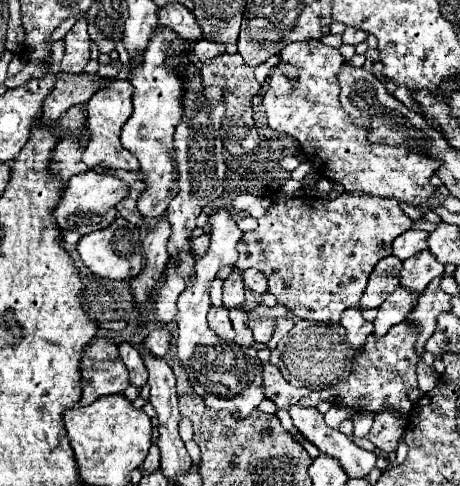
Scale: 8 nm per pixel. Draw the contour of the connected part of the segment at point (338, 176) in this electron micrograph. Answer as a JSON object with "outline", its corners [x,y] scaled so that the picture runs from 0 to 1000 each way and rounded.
{"outline":[[[696,82],[635,86],[609,107],[609,123],[635,132],[648,156],[630,165],[613,144],[596,144],[574,193],[583,259],[643,284],[678,346],[743,379],[757,395],[791,395],[804,403],[857,403],[861,412],[913,424],[943,399],[930,366],[952,350],[952,333],[891,313],[878,300],[813,300],[796,288],[796,272],[765,255],[739,218],[735,148],[748,119],[735,99],[704,95]]]}

